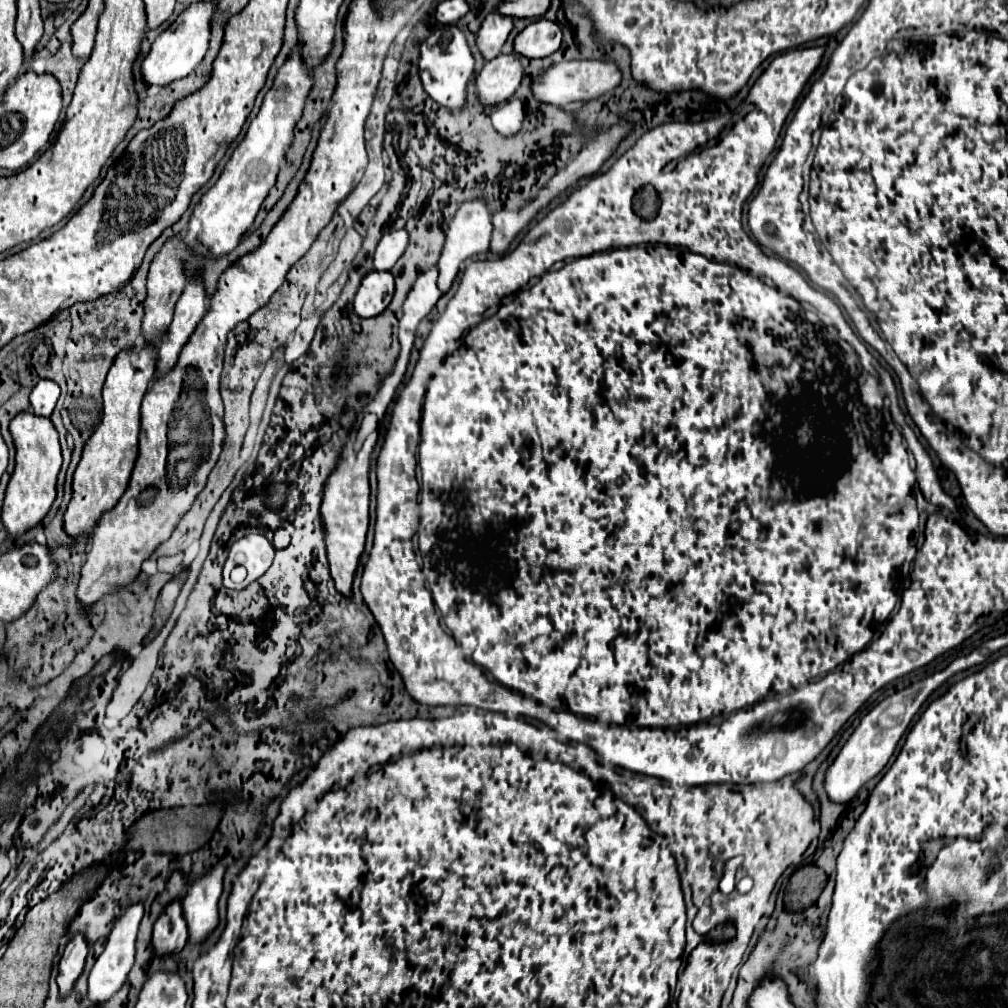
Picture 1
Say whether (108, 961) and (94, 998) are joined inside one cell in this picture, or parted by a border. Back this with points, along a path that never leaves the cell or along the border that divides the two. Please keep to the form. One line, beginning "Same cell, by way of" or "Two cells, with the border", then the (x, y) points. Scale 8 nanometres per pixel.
Same cell, by way of (97, 979)

